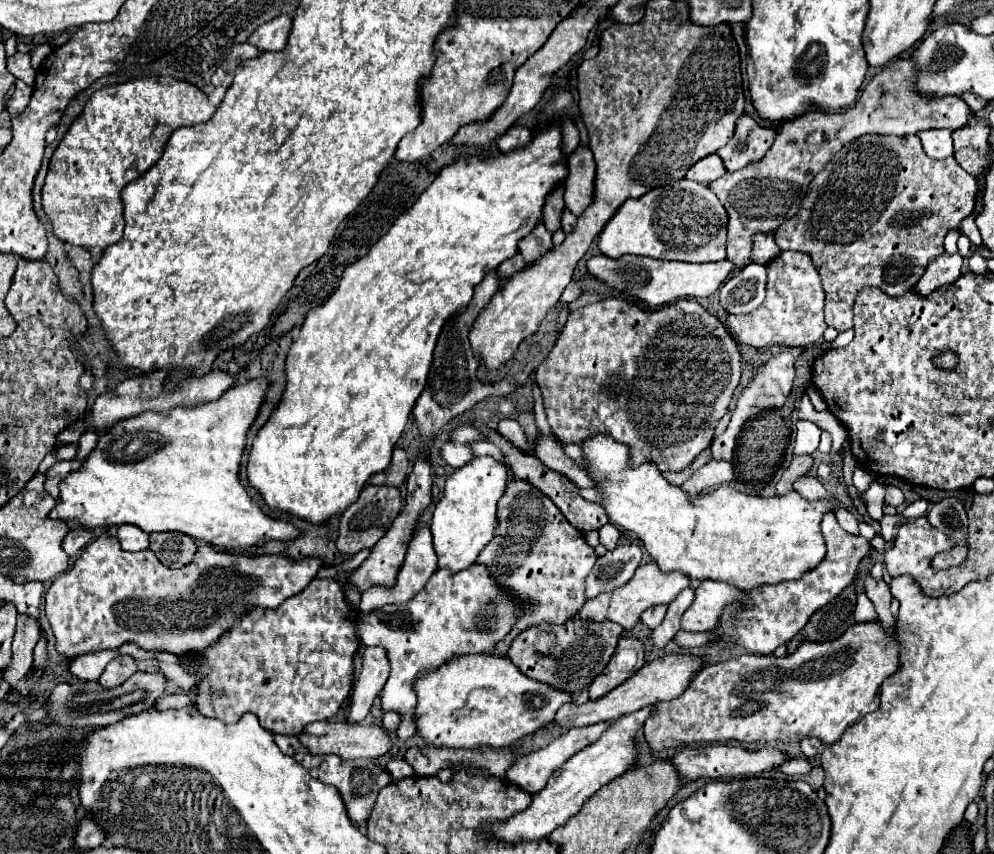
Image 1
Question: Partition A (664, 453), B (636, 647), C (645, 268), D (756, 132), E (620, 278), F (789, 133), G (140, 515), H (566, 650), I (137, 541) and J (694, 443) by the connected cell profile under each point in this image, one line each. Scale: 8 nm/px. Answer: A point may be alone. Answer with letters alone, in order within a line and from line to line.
A J
B
C E
D
F
G
H
I

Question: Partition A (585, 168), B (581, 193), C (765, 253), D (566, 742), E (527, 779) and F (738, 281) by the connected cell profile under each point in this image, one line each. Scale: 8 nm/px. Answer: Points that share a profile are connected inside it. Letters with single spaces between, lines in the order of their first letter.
A B
C
D E
F

